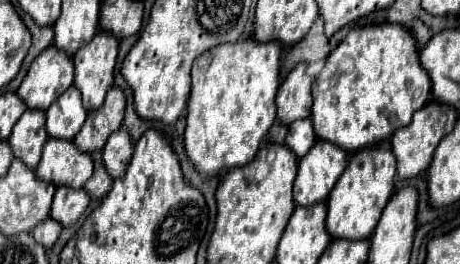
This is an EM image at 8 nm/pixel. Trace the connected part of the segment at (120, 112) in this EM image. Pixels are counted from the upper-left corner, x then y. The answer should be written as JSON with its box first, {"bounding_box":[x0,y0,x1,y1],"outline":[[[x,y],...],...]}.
{"bounding_box":[74,87,126,153],"outline":[[[112,87],[106,95],[106,101],[100,109],[94,109],[86,117],[86,125],[78,131],[74,143],[78,149],[84,149],[86,153],[92,153],[96,149],[102,149],[108,141],[110,133],[114,133],[124,119],[126,109],[126,97],[120,87]]]}

